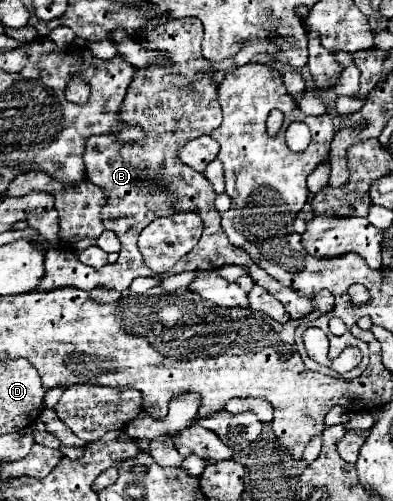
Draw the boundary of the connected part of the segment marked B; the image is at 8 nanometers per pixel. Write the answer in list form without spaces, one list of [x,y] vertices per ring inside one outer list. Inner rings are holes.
[[[194,17],[190,19],[170,19],[164,25],[158,25],[156,29],[152,29],[150,33],[140,37],[140,45],[144,49],[158,49],[162,53],[166,53],[170,57],[170,61],[174,63],[172,71],[166,71],[162,67],[148,67],[148,69],[138,69],[138,73],[134,75],[126,99],[122,103],[122,121],[130,121],[136,123],[144,129],[146,137],[144,137],[144,145],[120,145],[118,141],[114,141],[110,135],[100,135],[100,137],[90,137],[86,141],[86,149],[84,149],[84,165],[86,165],[86,177],[90,181],[94,181],[94,185],[102,187],[106,193],[106,205],[102,209],[102,221],[106,229],[112,229],[120,243],[122,243],[122,251],[120,251],[120,259],[116,263],[108,263],[102,269],[94,269],[93,267],[83,264],[73,252],[66,249],[48,249],[46,251],[46,261],[44,261],[44,277],[42,283],[38,285],[38,289],[56,289],[56,287],[66,287],[66,285],[74,285],[78,289],[94,289],[96,285],[104,285],[108,289],[116,289],[122,291],[126,289],[134,277],[150,277],[154,275],[150,269],[146,269],[146,265],[142,263],[142,255],[138,251],[138,235],[140,231],[156,217],[167,216],[167,213],[174,213],[180,211],[196,211],[202,219],[204,226],[204,233],[198,241],[198,245],[186,253],[180,263],[170,271],[172,273],[180,273],[180,271],[194,271],[194,269],[218,269],[222,265],[244,265],[250,271],[250,277],[254,279],[254,283],[262,285],[270,295],[274,295],[290,313],[292,319],[300,319],[304,317],[310,309],[312,303],[306,297],[300,297],[294,289],[280,285],[274,277],[266,275],[266,271],[262,271],[262,267],[254,265],[254,261],[248,257],[246,251],[242,251],[240,247],[234,247],[228,243],[226,233],[222,231],[221,227],[221,213],[219,213],[214,205],[217,196],[212,185],[208,179],[194,171],[192,167],[184,165],[178,157],[176,157],[176,143],[186,143],[194,137],[200,135],[210,135],[220,123],[222,123],[222,111],[218,105],[218,85],[212,83],[212,67],[210,63],[202,57],[200,53],[200,41],[202,41],[202,23]]]

